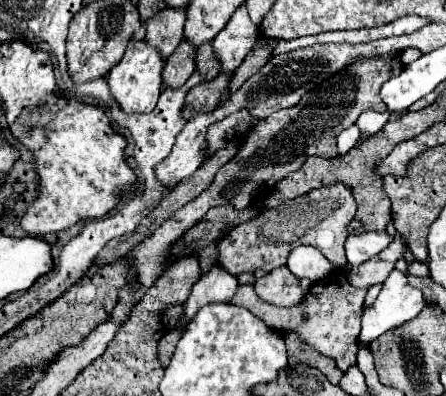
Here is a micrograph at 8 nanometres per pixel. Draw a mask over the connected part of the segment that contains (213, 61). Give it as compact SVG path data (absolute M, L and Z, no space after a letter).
M204 43L202 47L198 47L198 53L196 53L196 71L202 73L204 81L206 79L210 81L210 79L214 79L220 73L220 61L214 55L212 43Z

